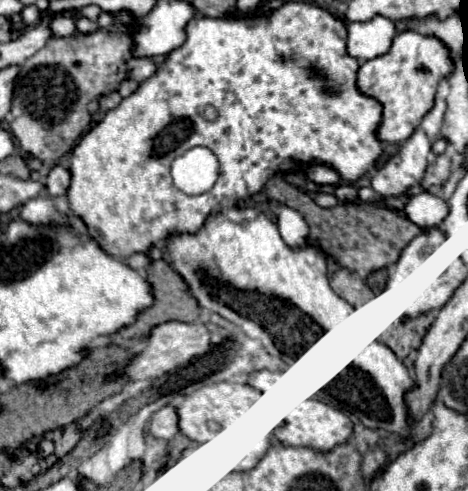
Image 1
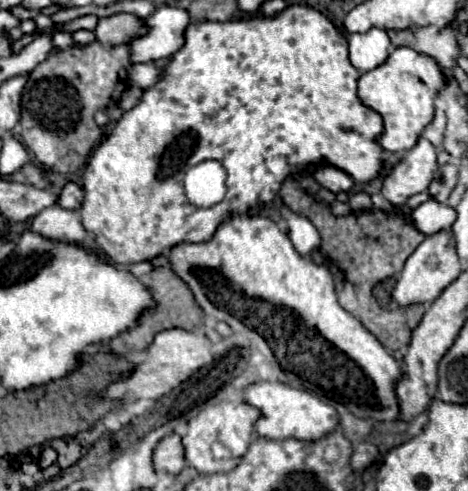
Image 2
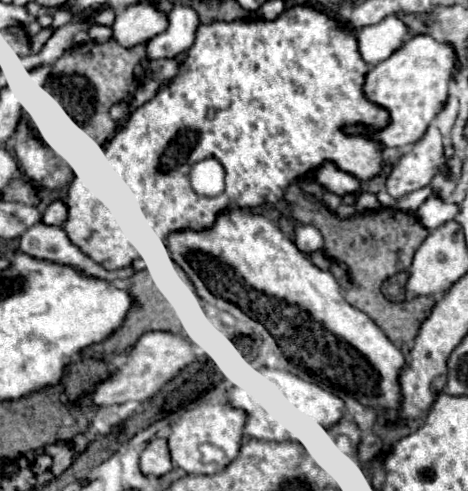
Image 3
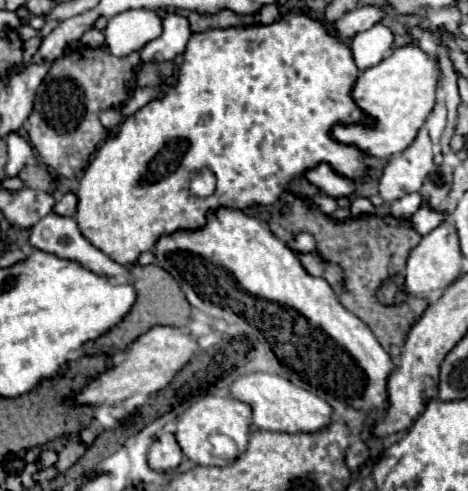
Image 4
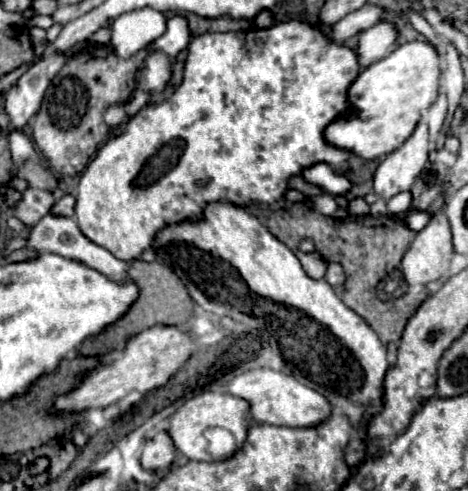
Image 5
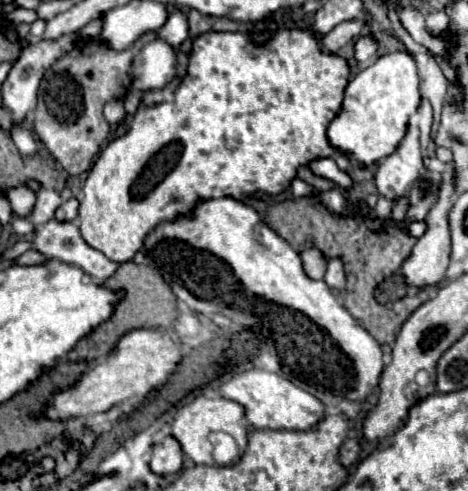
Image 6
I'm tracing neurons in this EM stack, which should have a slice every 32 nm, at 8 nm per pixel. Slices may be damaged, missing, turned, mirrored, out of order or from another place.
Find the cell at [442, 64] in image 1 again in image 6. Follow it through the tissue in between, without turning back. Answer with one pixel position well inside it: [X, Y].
[375, 115]

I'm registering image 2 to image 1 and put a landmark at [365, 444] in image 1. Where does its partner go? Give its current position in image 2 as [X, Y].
[357, 437]

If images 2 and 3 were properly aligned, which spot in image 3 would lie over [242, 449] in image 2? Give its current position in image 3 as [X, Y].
[234, 451]

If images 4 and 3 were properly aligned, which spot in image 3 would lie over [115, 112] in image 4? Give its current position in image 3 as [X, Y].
[124, 105]

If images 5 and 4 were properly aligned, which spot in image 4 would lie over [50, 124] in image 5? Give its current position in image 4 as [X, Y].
[46, 123]

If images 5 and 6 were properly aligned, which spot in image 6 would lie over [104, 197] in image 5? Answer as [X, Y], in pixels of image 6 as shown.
[107, 200]

